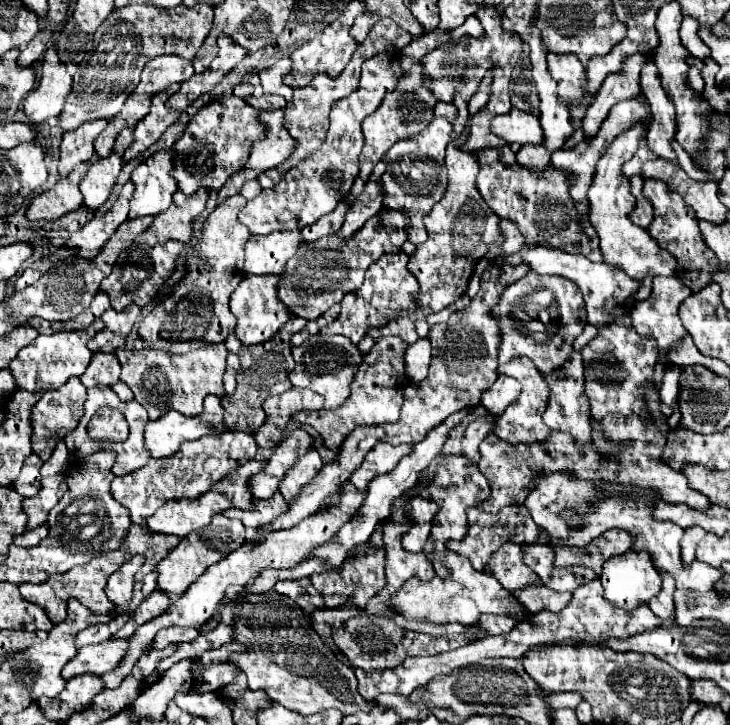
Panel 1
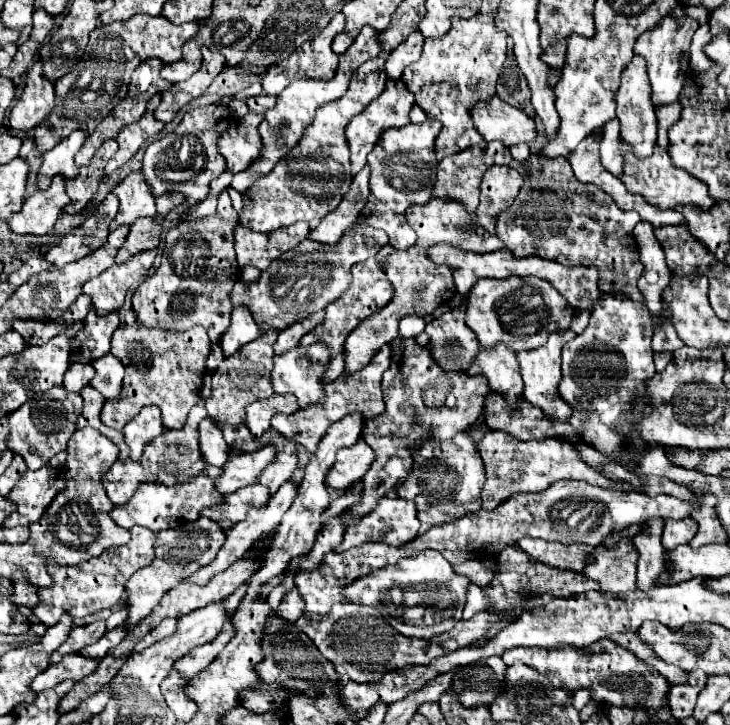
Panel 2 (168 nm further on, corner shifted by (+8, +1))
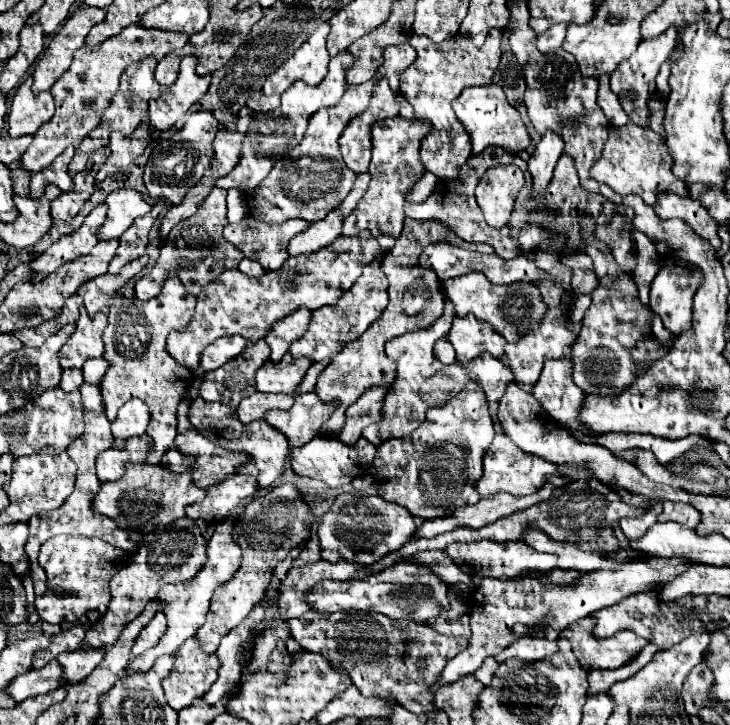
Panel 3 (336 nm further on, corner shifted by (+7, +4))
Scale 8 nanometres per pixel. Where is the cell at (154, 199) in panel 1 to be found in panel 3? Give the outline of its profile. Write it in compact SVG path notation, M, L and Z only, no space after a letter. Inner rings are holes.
M120 188L110 192L106 204L108 204L108 216L102 228L98 230L100 240L120 238L122 232L132 226L134 218L144 216L152 210L152 206L144 200L144 196L132 188Z

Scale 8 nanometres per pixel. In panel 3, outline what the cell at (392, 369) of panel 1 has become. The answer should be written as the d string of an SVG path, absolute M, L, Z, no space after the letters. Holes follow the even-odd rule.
M312 390L298 394L290 410L266 412L264 420L270 426L278 428L282 434L286 434L292 448L300 448L320 434L322 424L334 414L336 408L338 408L336 400L322 402L318 394Z

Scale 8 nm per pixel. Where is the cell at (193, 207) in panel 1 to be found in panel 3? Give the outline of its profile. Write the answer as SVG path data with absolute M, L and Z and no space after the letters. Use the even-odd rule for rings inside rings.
M146 214L138 220L134 220L134 224L126 230L124 236L120 236L120 248L114 256L114 260L110 262L110 268L108 272L112 274L118 274L128 262L140 258L146 254L146 248L148 248L148 232L154 224L154 216L152 214Z

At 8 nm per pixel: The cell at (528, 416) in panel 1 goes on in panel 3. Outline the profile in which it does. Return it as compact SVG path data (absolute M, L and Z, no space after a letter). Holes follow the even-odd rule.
M456 316L448 334L448 340L456 348L456 360L460 364L472 362L478 354L490 352L492 356L502 356L504 354L504 344L502 336L490 328L486 322L478 322L474 316Z

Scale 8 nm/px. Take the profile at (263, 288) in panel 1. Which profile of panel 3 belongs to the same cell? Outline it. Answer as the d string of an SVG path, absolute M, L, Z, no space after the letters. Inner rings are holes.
M226 336L222 340L216 340L214 344L210 344L210 348L206 348L206 352L202 352L202 368L206 372L220 368L222 364L226 364L228 360L236 358L244 348L246 348L246 340L242 336Z

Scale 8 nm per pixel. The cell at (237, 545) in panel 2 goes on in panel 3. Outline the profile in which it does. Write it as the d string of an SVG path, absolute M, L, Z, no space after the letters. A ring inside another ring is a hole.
M224 520L220 524L216 524L216 530L210 538L210 544L208 544L208 562L202 566L202 570L186 580L186 582L180 582L180 584L166 584L162 586L162 590L158 592L158 600L162 600L166 604L166 618L168 618L168 632L166 636L160 640L160 644L156 648L152 648L150 652L144 652L142 656L134 656L126 668L126 672L136 672L136 670L146 670L154 664L154 660L158 656L164 656L164 654L174 654L180 644L194 636L194 632L204 624L206 620L206 612L210 608L210 598L212 598L212 592L218 584L224 584L226 580L230 580L230 576L234 576L234 572L240 568L240 562L242 562L242 548L238 546L236 540L230 540L232 536L232 528L234 528L234 522L236 520Z

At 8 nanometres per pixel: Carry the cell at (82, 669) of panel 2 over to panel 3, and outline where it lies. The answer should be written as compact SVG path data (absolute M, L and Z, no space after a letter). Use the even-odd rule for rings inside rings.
M50 660L44 668L38 668L38 670L32 670L28 674L14 678L8 686L8 694L16 702L24 702L38 694L46 694L54 688L60 688L62 682L64 682L62 664L58 660Z

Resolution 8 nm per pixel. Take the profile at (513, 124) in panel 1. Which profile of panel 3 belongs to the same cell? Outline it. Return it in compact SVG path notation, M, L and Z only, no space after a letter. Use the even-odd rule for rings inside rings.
M488 84L488 86L476 86L466 88L456 100L454 100L454 112L458 120L464 124L464 128L470 132L472 138L472 152L482 152L486 146L500 146L512 154L518 154L526 150L532 142L526 124L522 122L520 112L506 100L506 94L500 86Z

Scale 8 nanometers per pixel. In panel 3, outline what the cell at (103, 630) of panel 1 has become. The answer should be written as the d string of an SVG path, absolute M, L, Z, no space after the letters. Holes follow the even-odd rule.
M76 624L76 626L72 626L70 630L64 630L64 632L60 632L58 636L54 636L54 638L52 638L52 644L44 650L44 656L40 654L40 656L36 658L36 654L34 654L34 668L42 668L46 662L54 660L54 658L56 658L58 654L62 654L62 652L70 652L70 650L82 648L88 626L90 626L90 624Z

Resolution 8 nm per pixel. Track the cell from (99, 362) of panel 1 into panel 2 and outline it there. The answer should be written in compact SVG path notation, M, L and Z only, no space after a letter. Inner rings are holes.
M73 363L69 367L69 371L65 373L65 381L63 381L63 387L67 391L81 391L83 387L89 385L93 377L93 367L89 363Z

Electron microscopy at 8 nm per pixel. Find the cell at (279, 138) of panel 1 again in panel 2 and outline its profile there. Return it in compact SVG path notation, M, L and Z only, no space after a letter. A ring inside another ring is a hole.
M249 113L243 119L237 119L229 125L229 131L221 135L219 139L219 151L227 161L229 173L239 173L253 159L257 159L261 151L261 139L259 139L259 123L263 115L261 113Z

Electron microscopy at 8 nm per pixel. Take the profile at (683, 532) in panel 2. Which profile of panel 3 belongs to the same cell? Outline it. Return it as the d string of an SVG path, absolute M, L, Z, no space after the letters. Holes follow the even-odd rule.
M668 500L664 504L664 512L658 516L658 522L678 522L688 528L696 528L698 520L700 520L700 512L690 504L682 504L682 502L674 504Z

